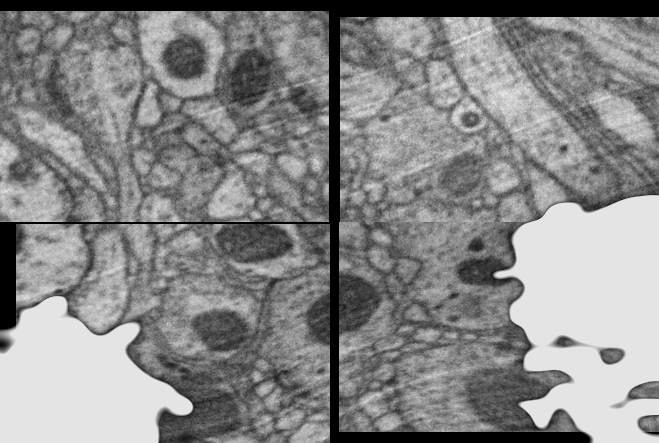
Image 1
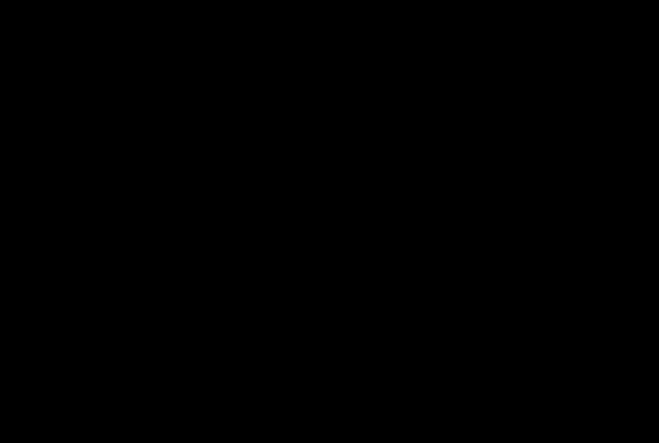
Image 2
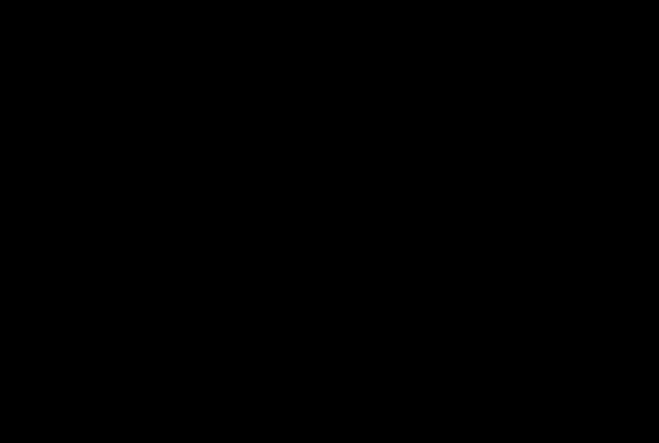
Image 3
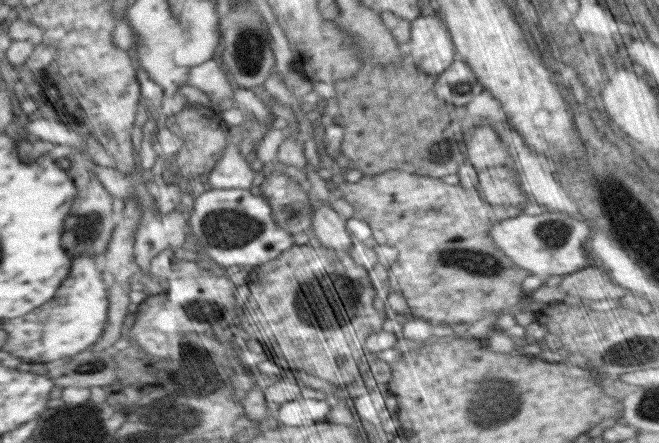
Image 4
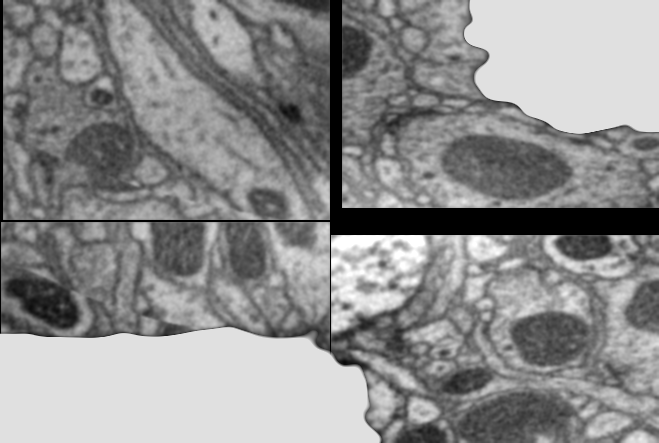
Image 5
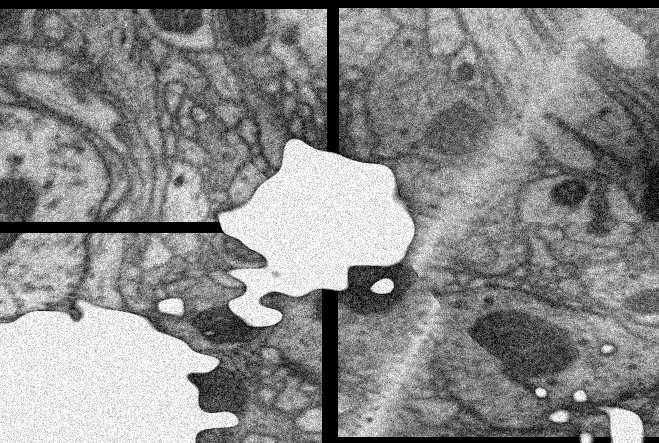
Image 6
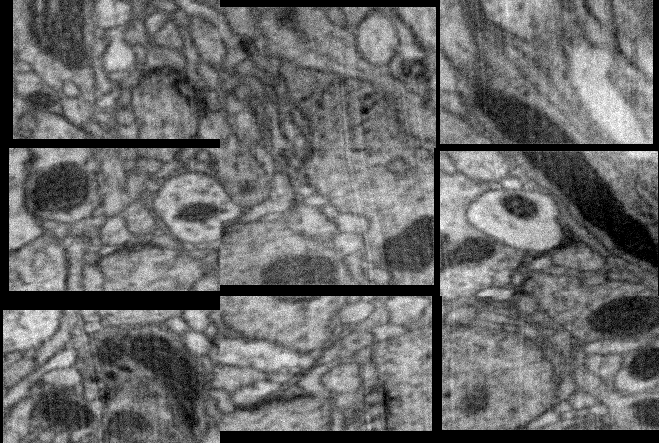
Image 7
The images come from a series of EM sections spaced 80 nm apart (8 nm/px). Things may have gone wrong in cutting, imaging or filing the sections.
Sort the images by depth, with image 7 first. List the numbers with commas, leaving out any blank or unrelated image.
7, 4, 1, 6, 5

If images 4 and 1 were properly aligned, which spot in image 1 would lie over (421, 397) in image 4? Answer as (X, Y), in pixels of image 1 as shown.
(429, 393)

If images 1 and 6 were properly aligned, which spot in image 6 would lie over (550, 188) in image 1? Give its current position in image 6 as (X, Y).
(557, 129)

